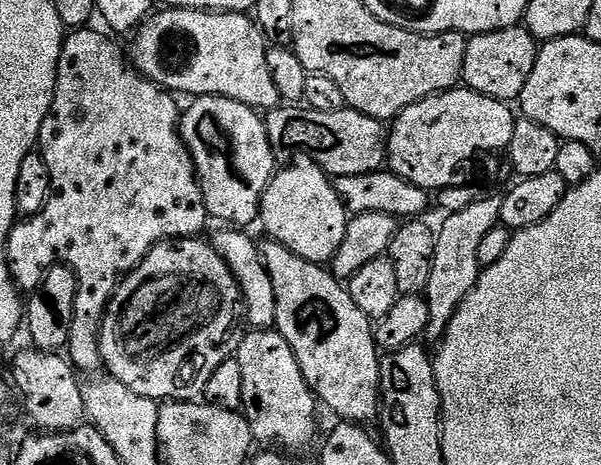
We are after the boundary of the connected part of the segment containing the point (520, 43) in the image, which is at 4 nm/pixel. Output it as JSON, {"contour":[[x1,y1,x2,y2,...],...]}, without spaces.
{"contour":[[522,25,468,37,462,81,478,94,499,102,514,103,525,88,525,80,529,80,529,72,533,72,538,55,536,38]]}

